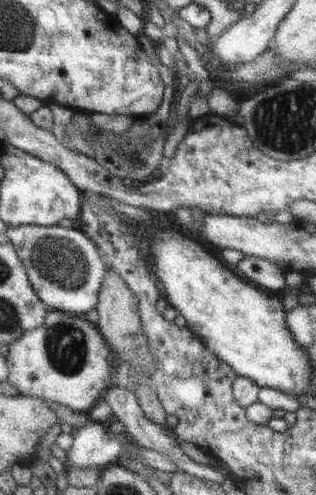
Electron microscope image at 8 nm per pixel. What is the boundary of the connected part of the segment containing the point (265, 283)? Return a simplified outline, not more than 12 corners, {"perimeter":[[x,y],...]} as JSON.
{"perimeter":[[243,256],[233,269],[264,289],[285,287],[283,267]]}

